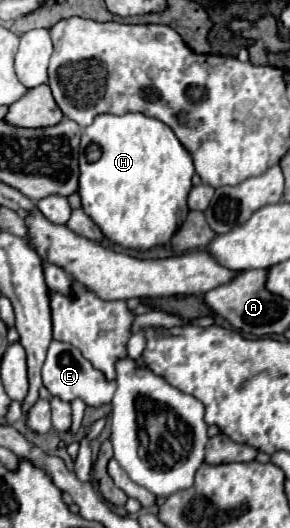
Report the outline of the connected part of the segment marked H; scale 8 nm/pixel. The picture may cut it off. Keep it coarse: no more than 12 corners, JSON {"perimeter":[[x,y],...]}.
{"perimeter":[[138,114],[82,130],[78,194],[128,250],[188,216],[194,162]]}

